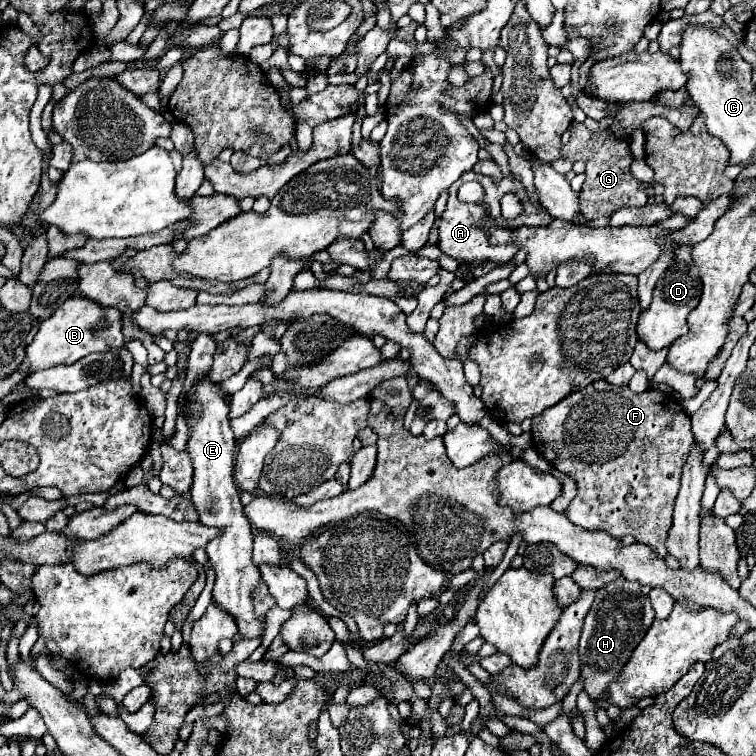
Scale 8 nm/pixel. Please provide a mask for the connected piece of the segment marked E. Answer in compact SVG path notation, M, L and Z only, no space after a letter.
M207 375L201 377L185 395L183 417L189 425L187 453L193 461L193 483L191 483L191 501L199 513L199 521L209 527L221 527L223 535L213 539L207 545L209 563L215 569L215 587L213 587L213 603L227 613L231 613L237 621L239 633L247 639L265 635L265 621L257 623L253 615L253 585L261 579L257 565L251 561L253 533L251 523L243 513L243 505L239 501L239 489L233 483L233 455L235 455L235 435L229 427L229 403L227 393L221 391L217 383L213 383Z

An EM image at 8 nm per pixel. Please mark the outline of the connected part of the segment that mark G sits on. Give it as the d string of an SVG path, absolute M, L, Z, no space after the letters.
M573 123L569 127L571 139L567 145L563 145L561 155L563 159L587 161L587 179L583 183L581 191L581 213L585 219L597 219L597 217L609 217L613 211L629 205L629 207L643 207L647 203L647 193L641 187L641 183L631 175L629 165L633 161L633 153L629 151L627 141L619 141L609 133L609 129L589 131L583 123Z

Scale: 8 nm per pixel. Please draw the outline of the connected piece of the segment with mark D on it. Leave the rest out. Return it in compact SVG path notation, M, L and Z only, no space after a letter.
M685 263L671 265L657 281L657 285L653 289L653 301L639 315L639 321L637 321L639 341L643 341L653 351L669 347L675 339L679 339L681 335L687 333L687 329L689 329L687 315L691 313L693 307L697 307L699 299L701 299L699 269L695 265L685 265Z

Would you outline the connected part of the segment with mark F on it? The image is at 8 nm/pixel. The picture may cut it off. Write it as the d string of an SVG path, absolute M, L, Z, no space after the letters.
M595 381L587 389L571 393L553 409L545 409L545 413L533 417L531 437L531 447L555 469L571 475L577 483L579 493L565 511L571 523L585 529L605 529L617 539L633 535L637 543L651 547L657 557L667 557L665 541L671 529L673 503L679 493L681 467L685 463L685 453L689 453L689 445L693 443L691 419L673 395L665 395L655 389L633 393L629 387Z

